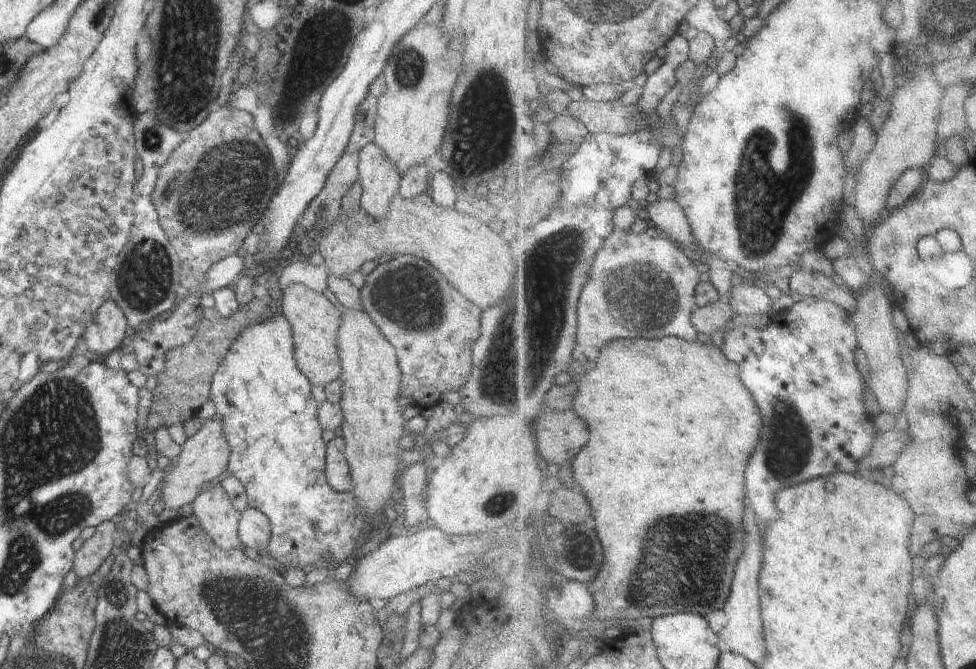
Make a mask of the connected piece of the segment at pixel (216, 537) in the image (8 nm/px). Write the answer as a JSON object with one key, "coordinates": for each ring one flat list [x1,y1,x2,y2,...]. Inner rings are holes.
{"coordinates":[[220,480,201,489,195,498,193,512,202,530,208,533,218,548,242,549,238,536,241,512,230,503]]}

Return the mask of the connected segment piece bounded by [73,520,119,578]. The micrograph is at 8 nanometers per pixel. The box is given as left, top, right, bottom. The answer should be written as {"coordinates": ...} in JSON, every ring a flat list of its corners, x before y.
{"coordinates":[[104,521,99,524,94,534,75,552,73,570,77,578,100,574,100,570,104,567,103,562,114,547,114,539,119,530,117,521]]}

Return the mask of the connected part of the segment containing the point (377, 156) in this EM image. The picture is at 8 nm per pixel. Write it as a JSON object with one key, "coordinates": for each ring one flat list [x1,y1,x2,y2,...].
{"coordinates":[[368,143,362,148,358,170,362,187,362,210,374,220,386,218,386,212,392,202,390,198,400,188,400,172,384,154,384,150,378,148,375,143]]}

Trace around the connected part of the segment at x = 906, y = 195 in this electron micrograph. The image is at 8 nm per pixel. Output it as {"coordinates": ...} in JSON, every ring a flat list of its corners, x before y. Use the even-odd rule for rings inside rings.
{"coordinates":[[914,168,914,170,906,172,890,193,888,204,884,208,884,212,886,213,885,217,893,210,904,208,907,204,913,202,913,199,923,188,927,179,928,172,925,169]]}

